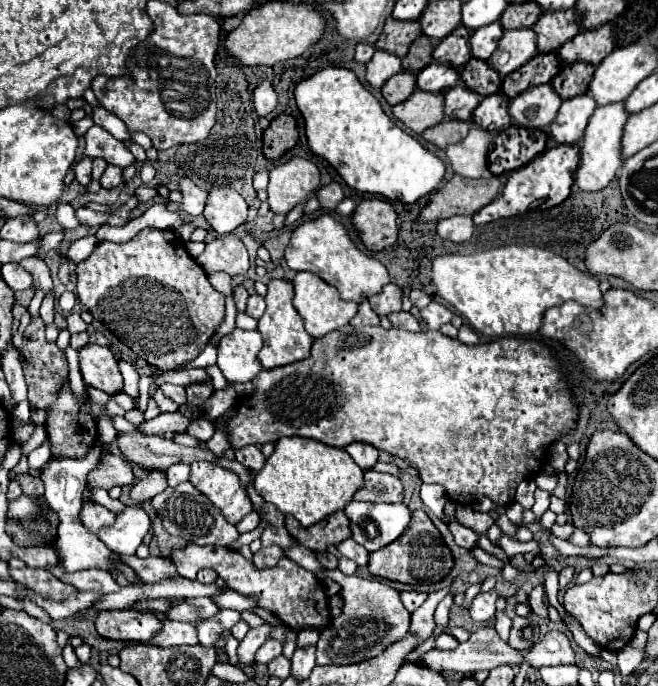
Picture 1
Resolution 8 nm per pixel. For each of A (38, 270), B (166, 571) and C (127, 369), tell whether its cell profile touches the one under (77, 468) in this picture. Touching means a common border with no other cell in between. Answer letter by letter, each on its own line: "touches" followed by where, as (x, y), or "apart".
A: apart
B: touches (129, 568)
C: apart

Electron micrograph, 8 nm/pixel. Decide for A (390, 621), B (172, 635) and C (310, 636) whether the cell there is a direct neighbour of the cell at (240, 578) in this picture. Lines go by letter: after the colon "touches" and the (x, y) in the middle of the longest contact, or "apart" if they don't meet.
A: touches (327, 624)
B: apart
C: touches (311, 627)

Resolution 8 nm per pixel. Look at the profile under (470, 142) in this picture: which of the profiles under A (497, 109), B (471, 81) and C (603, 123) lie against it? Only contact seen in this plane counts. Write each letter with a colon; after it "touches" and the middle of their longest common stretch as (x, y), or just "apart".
A: touches (483, 129)
B: apart
C: apart

